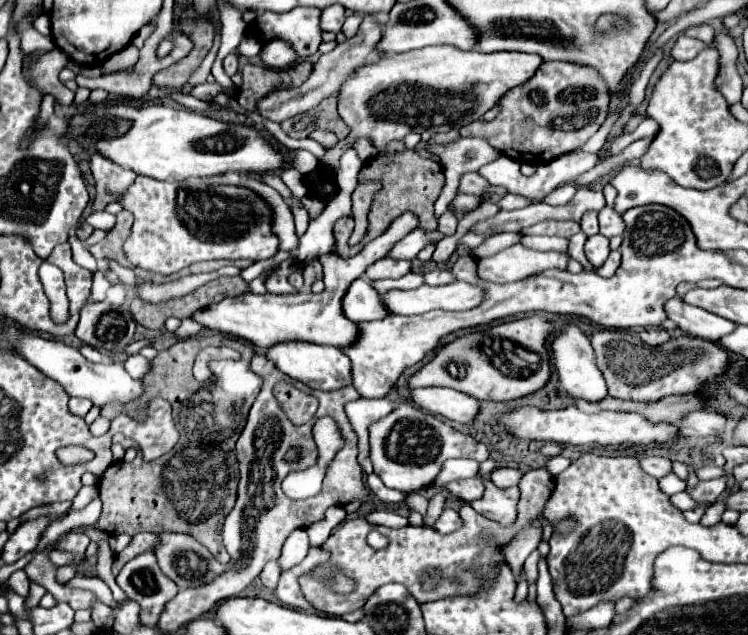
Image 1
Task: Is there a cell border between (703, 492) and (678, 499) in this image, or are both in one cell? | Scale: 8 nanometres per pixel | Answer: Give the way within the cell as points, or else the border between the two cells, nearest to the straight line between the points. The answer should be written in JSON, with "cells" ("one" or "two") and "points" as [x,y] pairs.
{"cells":"two","points":[[686,490],[689,496],[693,500],[695,500],[695,502],[698,502],[699,504],[712,504]]}

